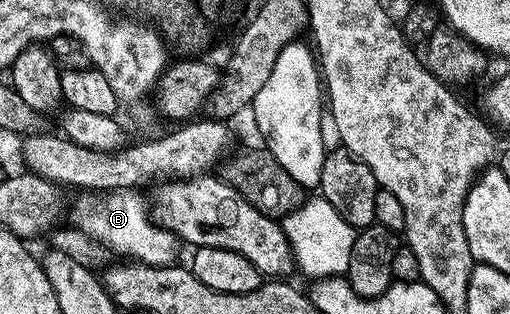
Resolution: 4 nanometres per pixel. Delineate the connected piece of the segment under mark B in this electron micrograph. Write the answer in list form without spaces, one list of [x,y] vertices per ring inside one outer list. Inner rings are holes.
[[[136,189],[81,194],[81,199],[72,207],[71,226],[135,262],[147,263],[150,267],[171,267],[177,262],[181,240],[175,232],[167,231],[154,221],[149,204],[148,207],[144,204],[140,194]]]

